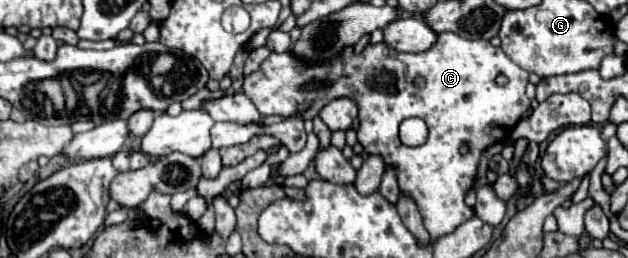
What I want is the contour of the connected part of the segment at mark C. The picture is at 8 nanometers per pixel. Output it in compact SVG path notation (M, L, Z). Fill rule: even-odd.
M441 33L437 43L425 53L401 53L385 43L367 45L361 53L355 53L353 47L345 47L333 61L323 65L309 65L293 57L291 51L275 53L261 63L261 67L245 77L243 93L257 105L261 115L281 115L281 117L301 117L313 119L329 99L349 97L357 101L359 109L359 143L367 155L381 155L385 167L393 167L397 173L397 183L401 193L409 193L421 209L423 225L429 231L431 239L439 239L451 233L455 227L473 217L473 209L465 205L465 193L473 187L477 179L477 167L485 147L491 147L511 135L519 119L529 111L531 101L525 95L529 83L529 73L515 65L499 47L493 47L489 41L463 39L457 33ZM505 73L509 83L499 87L495 77ZM419 117L427 123L429 135L427 141L419 147L407 147L399 141L399 125L403 119ZM469 143L469 153L461 155L459 145Z

